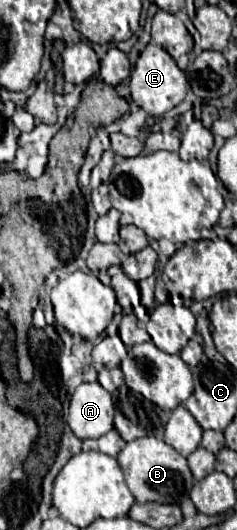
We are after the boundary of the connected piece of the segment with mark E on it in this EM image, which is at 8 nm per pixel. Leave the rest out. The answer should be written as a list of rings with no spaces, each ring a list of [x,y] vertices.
[[[148,43],[148,47],[140,53],[140,57],[134,65],[134,71],[130,75],[130,91],[132,91],[132,101],[138,107],[142,107],[152,117],[162,117],[164,113],[174,109],[186,97],[188,79],[186,79],[184,71],[178,69],[174,59],[160,45]]]

